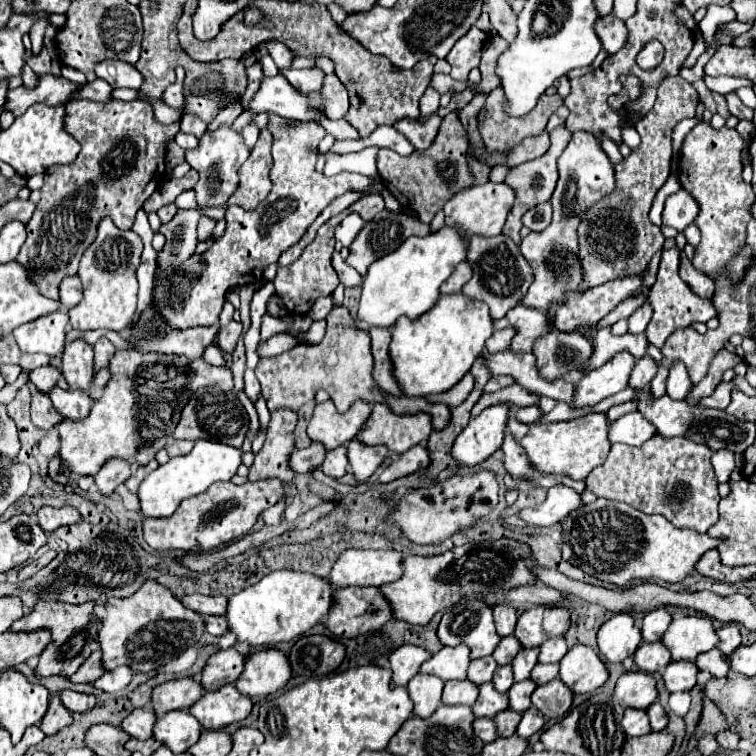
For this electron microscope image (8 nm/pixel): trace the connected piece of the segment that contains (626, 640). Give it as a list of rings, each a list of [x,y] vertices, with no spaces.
[[[615,614],[597,632],[601,654],[609,662],[623,662],[641,644],[641,630],[631,614]]]

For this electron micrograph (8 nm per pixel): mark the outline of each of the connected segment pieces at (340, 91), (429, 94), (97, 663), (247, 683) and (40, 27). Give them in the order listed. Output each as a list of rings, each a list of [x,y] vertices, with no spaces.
[[[334,73],[327,74],[327,80],[325,80],[323,86],[310,94],[309,104],[313,108],[323,110],[329,119],[342,119],[349,109],[348,92]]]
[[[427,88],[421,98],[421,116],[429,116],[439,108],[439,92],[433,88]]]
[[[95,646],[93,654],[89,660],[83,662],[83,666],[71,676],[71,682],[95,682],[97,678],[101,678],[107,670],[103,668],[103,662],[101,662],[101,648]]]
[[[263,648],[247,658],[245,670],[235,682],[235,688],[249,698],[261,698],[275,694],[289,678],[291,666],[287,656],[281,650]]]
[[[45,20],[45,22],[37,22],[37,24],[31,28],[31,32],[29,32],[31,42],[33,42],[33,46],[31,46],[33,54],[39,54],[41,48],[43,48],[43,32],[45,32],[45,26],[47,26],[47,20]]]

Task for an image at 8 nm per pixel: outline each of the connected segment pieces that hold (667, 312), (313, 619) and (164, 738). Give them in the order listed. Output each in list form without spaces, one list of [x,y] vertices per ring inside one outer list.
[[[679,248],[663,250],[659,270],[657,270],[657,280],[647,292],[647,302],[653,308],[653,318],[645,332],[647,332],[647,340],[655,346],[663,346],[665,340],[677,328],[687,328],[691,322],[707,322],[717,314],[709,300],[703,300],[697,294],[693,294],[691,288],[687,288],[687,284],[679,278]]]
[[[277,570],[267,574],[257,584],[241,590],[229,598],[229,630],[237,636],[237,642],[249,642],[251,646],[271,646],[277,642],[289,642],[309,632],[319,624],[335,604],[335,588],[327,578],[295,572]]]
[[[171,710],[157,720],[153,728],[153,738],[163,742],[171,752],[185,752],[197,742],[201,734],[201,724],[183,710]]]

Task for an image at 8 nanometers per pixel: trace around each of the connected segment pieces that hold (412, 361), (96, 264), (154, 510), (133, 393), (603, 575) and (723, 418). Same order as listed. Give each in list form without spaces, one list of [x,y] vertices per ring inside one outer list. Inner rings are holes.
[[[463,292],[443,294],[431,310],[415,320],[401,316],[395,322],[389,354],[403,394],[425,396],[449,390],[463,378],[463,374],[469,372],[493,332],[495,328],[489,316],[489,306],[479,300],[471,300]]]
[[[103,218],[97,238],[85,250],[79,264],[79,278],[83,282],[83,300],[69,310],[69,322],[77,330],[123,330],[131,324],[137,310],[137,268],[143,252],[143,240],[133,230],[117,230],[111,218]]]
[[[197,440],[193,450],[185,456],[171,458],[167,464],[159,466],[139,486],[139,500],[141,500],[141,514],[143,516],[171,516],[177,506],[191,496],[203,494],[213,482],[217,480],[231,480],[237,472],[237,468],[243,464],[243,452],[235,446],[221,444],[221,442],[209,442],[209,440]]]
[[[119,350],[109,364],[111,380],[105,386],[105,392],[99,400],[93,402],[93,408],[83,420],[63,420],[57,424],[61,436],[61,460],[63,466],[69,468],[71,474],[97,474],[107,458],[123,458],[127,462],[147,464],[155,458],[155,452],[161,450],[173,436],[173,430],[179,422],[179,412],[189,400],[191,392],[201,386],[219,386],[223,390],[231,390],[233,376],[225,366],[211,366],[203,358],[187,360],[185,356],[165,356],[165,354],[141,354],[137,350]]]
[[[597,498],[597,502],[581,506],[581,510],[569,514],[561,526],[563,558],[583,572],[617,586],[629,586],[635,580],[649,578],[683,582],[693,574],[701,556],[721,544],[721,538],[709,538],[707,534],[675,528],[663,516],[649,516],[625,502],[605,498]]]
[[[635,390],[635,404],[639,412],[657,428],[657,432],[663,438],[683,436],[693,442],[707,444],[711,450],[727,448],[735,454],[743,454],[745,448],[751,446],[755,440],[755,424],[741,422],[733,418],[731,414],[727,414],[725,410],[713,410],[713,408],[703,408],[699,404],[687,404],[685,400],[673,400],[669,394],[655,398],[651,390]]]

